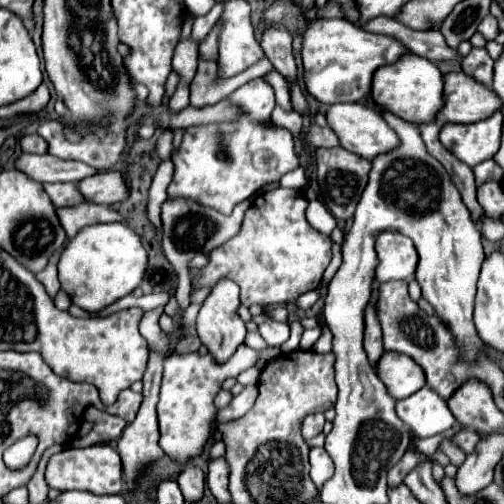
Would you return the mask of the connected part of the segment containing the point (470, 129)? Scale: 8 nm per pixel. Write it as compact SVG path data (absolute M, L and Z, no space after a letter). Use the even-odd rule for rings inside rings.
M502 111L470 125L446 123L440 131L440 143L468 167L474 167L486 159L492 159L498 151L502 124Z

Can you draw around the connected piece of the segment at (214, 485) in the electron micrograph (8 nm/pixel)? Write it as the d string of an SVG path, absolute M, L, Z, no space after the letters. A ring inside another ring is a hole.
M216 459L208 467L208 477L206 483L216 497L218 503L228 503L230 501L230 491L228 491L228 465L224 459Z

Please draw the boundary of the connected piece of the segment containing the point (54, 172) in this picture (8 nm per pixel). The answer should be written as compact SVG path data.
M20 155L16 167L24 171L30 179L40 183L56 183L56 181L80 181L88 175L96 175L98 171L82 161L62 161L52 155Z

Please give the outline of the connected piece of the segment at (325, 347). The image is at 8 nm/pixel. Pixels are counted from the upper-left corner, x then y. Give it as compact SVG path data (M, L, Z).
M322 327L322 335L312 349L318 351L318 353L330 353L332 351L332 333L330 333L328 327Z

